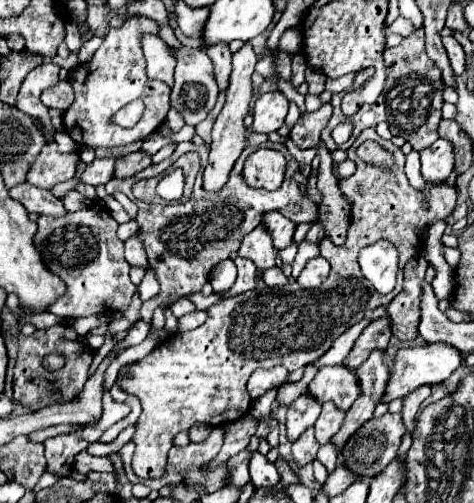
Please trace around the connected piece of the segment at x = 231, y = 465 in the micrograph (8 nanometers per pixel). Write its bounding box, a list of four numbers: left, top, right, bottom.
[228,435,260,487]

